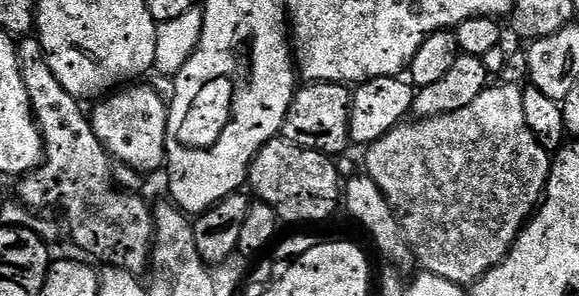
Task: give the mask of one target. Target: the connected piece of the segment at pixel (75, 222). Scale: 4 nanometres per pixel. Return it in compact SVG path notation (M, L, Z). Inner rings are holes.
M23 36L17 47L22 78L28 87L34 120L42 132L44 146L44 163L19 180L22 182L18 185L17 200L30 211L59 209L70 228L71 239L84 252L99 257L103 266L135 275L145 274L151 268L150 255L154 252L153 208L138 197L142 195L123 191L116 184L112 157L100 139L96 139L87 110L60 87L37 36Z

